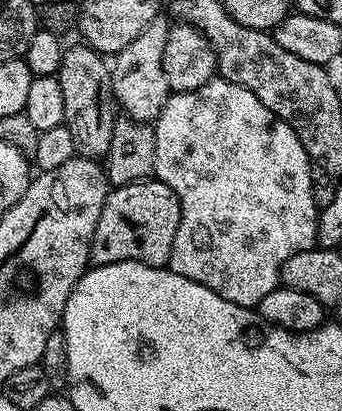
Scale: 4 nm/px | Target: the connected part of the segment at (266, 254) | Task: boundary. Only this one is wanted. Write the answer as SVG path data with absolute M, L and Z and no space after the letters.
M220 77L213 78L207 85L194 91L178 91L170 94L161 115L155 120L153 132L155 133L153 175L173 190L175 197L179 197L181 206L179 229L175 233L175 241L171 245L167 264L169 270L179 273L191 281L199 281L199 285L207 285L207 289L219 293L219 297L223 297L227 301L235 301L235 305L250 309L256 308L263 297L267 297L267 293L274 291L281 283L282 265L291 257L295 257L295 253L312 251L318 246L317 216L319 208L311 181L311 165L307 157L307 149L303 149L299 137L295 137L291 125L287 125L273 115L271 109L267 109L267 105L263 105L263 101L259 101L259 97L255 97L255 93L251 93L251 89Z

